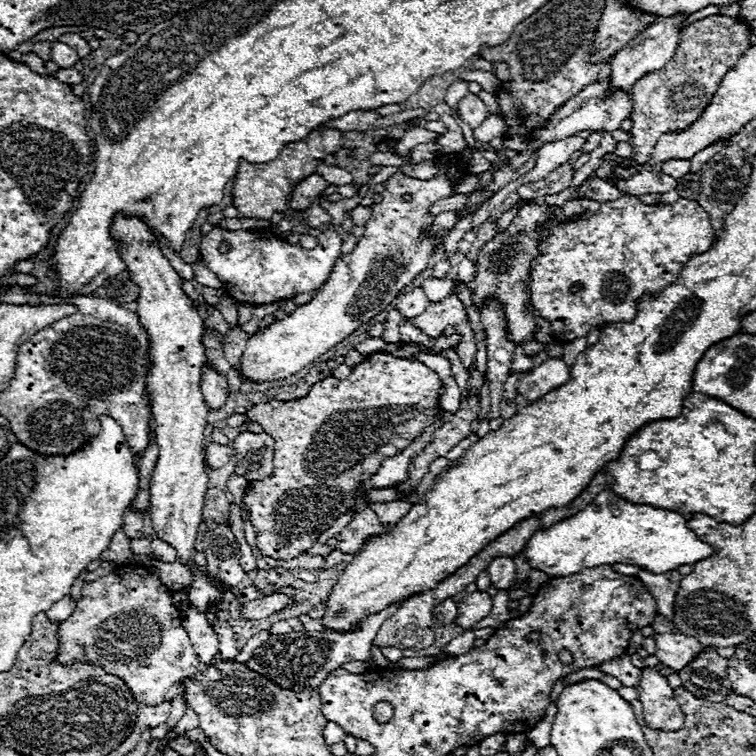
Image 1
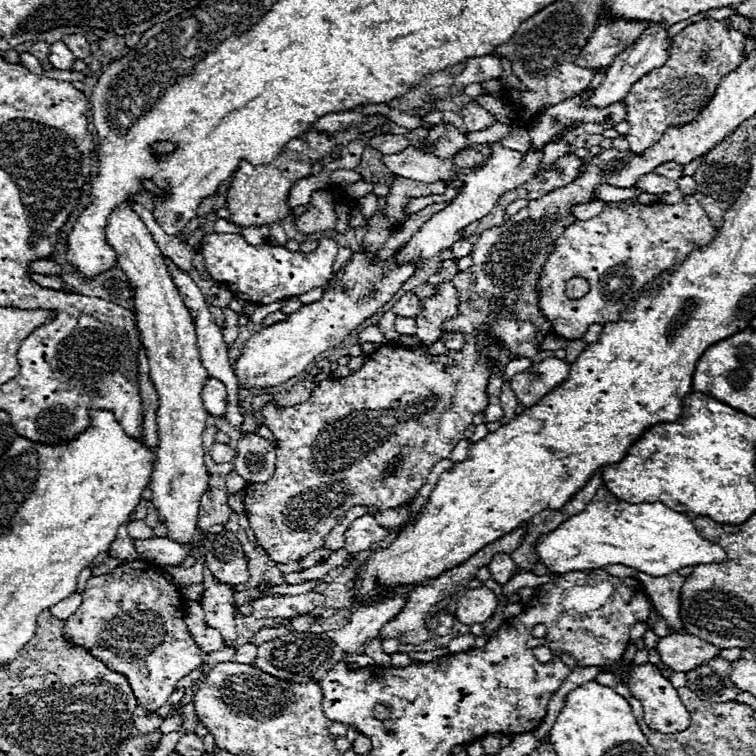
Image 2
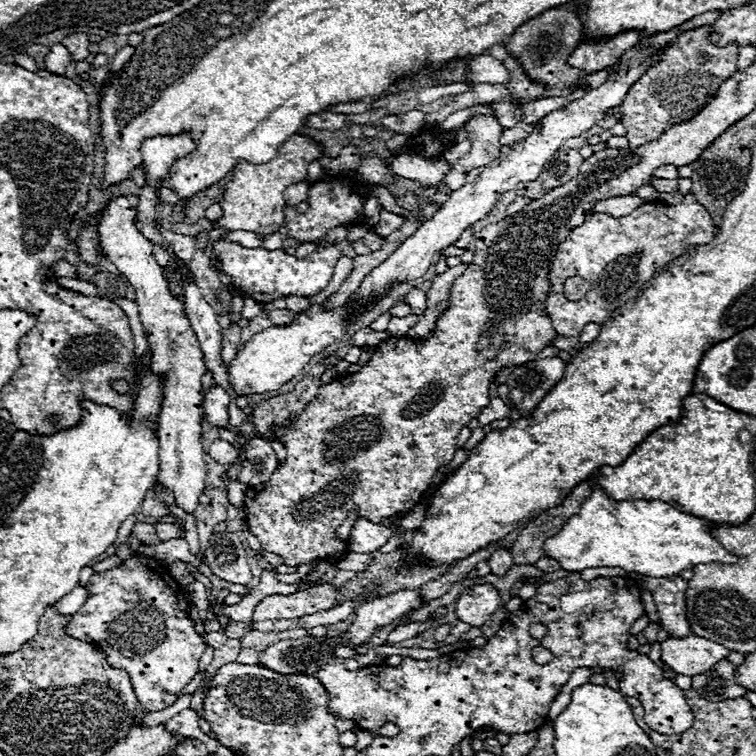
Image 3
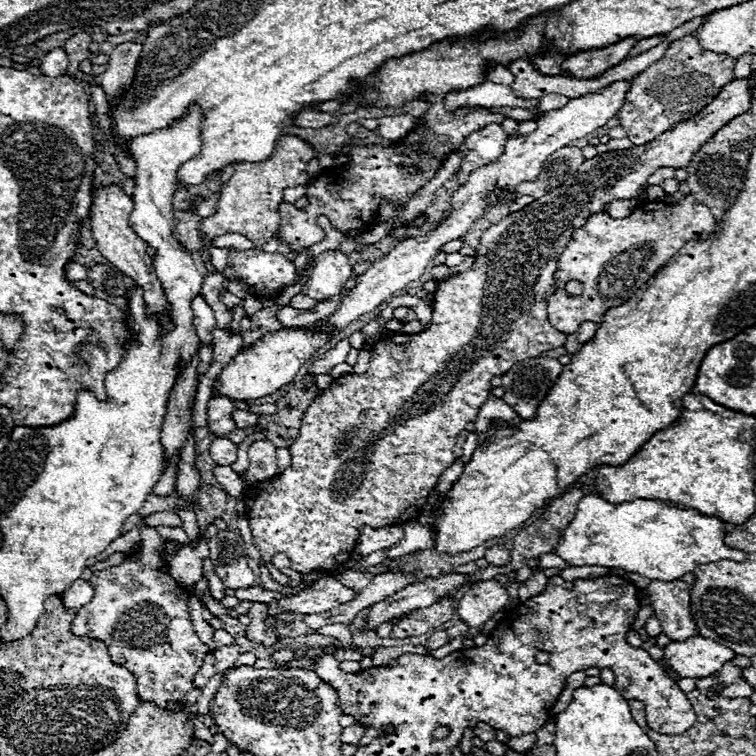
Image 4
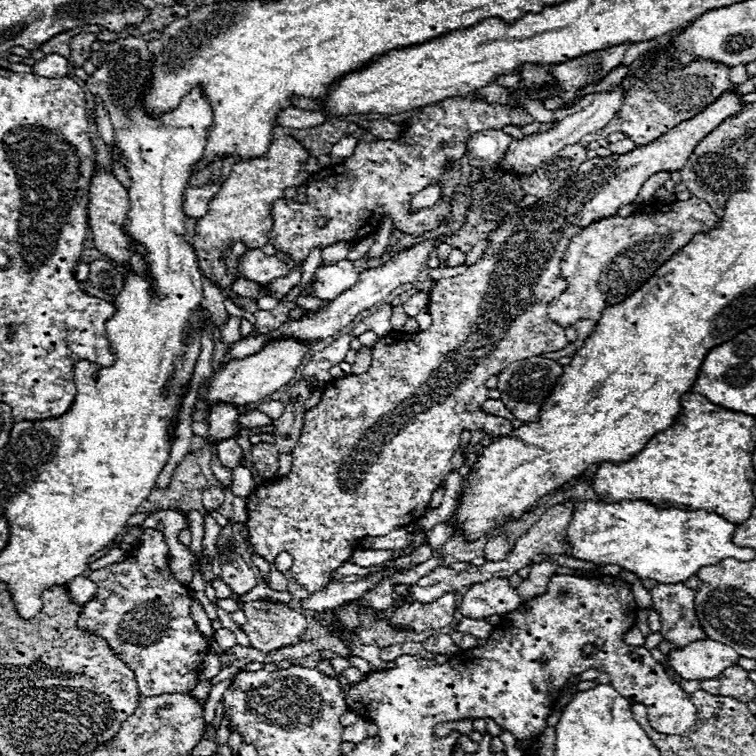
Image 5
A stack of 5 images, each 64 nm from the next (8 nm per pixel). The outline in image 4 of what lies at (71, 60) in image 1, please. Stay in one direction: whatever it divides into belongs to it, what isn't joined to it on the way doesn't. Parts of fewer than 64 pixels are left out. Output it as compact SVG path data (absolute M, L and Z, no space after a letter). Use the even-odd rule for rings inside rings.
M56 48L44 56L40 62L40 72L44 76L64 76L68 72L68 56L62 48Z

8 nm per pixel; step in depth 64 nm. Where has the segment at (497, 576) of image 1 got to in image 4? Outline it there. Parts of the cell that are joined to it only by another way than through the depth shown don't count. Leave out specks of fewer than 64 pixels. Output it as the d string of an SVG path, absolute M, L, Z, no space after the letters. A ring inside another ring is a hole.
M496 544L492 548L486 550L486 556L484 556L492 566L504 566L510 562L510 550L502 544Z

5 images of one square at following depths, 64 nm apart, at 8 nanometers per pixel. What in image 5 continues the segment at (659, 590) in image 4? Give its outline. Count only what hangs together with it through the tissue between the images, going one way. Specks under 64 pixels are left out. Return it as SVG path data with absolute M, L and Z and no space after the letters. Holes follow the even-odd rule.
M658 584L650 590L652 606L660 614L660 634L676 648L684 648L690 642L706 640L696 610L694 590L684 584Z

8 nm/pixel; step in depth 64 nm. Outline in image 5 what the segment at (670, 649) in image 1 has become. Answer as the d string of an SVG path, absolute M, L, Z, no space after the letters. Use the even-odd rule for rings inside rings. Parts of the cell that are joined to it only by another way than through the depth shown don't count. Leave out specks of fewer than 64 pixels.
M698 640L688 644L686 648L676 648L668 656L672 668L684 678L684 680L710 680L718 678L722 670L728 666L738 664L740 654L714 640Z

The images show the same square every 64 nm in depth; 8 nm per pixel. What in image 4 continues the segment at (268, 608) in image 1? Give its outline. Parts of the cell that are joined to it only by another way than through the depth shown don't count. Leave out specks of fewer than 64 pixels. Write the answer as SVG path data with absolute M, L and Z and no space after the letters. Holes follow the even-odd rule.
M334 576L322 578L318 584L304 588L298 596L286 596L278 602L270 602L270 614L282 612L300 612L300 614L318 614L332 610L344 602L350 602L358 596L354 588L342 586Z

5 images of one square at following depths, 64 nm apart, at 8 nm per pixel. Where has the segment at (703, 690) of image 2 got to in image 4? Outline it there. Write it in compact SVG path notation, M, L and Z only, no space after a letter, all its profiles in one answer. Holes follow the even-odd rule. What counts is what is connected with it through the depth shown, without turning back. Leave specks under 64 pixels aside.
M732 662L708 678L698 678L696 688L708 698L750 698L754 694L754 688L742 678L742 668Z

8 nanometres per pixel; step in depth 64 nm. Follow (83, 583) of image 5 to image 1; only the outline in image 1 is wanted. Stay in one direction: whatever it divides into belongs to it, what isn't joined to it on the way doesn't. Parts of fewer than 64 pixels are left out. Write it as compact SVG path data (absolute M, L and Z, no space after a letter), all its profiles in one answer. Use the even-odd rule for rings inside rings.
M64 598L62 602L54 604L46 614L48 614L48 618L54 618L54 622L64 622L64 620L74 612L76 604L78 604L78 602L76 602L74 598Z

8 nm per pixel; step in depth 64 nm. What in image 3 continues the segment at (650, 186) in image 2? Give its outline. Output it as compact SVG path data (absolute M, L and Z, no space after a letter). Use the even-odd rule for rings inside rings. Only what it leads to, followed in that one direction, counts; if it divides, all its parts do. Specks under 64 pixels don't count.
M652 178L650 184L658 190L658 192L676 192L678 190L678 182L676 180L662 180L662 178Z

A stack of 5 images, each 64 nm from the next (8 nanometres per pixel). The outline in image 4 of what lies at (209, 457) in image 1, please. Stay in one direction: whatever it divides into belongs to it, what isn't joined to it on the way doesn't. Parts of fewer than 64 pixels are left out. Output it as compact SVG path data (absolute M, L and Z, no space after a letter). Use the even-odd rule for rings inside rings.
M216 438L210 444L210 456L220 466L234 464L236 462L236 452L238 452L238 446L232 440L228 440L228 438Z

